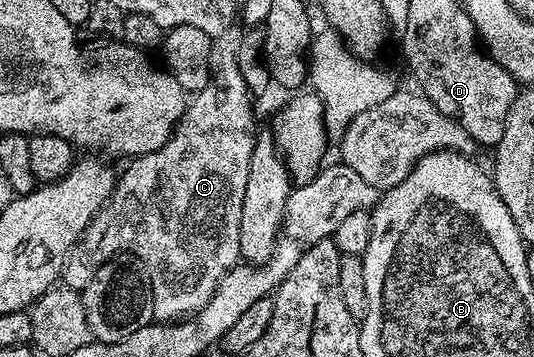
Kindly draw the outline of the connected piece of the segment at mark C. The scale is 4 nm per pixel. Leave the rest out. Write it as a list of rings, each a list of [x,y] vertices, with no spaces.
[[[236,25],[227,27],[213,38],[208,83],[187,100],[184,116],[176,123],[172,136],[157,151],[127,160],[128,168],[119,172],[112,194],[105,199],[104,206],[96,212],[88,228],[81,233],[80,240],[64,258],[62,279],[67,286],[83,292],[86,284],[98,273],[100,264],[127,253],[148,276],[155,318],[179,321],[203,311],[223,275],[238,263],[242,201],[246,201],[246,177],[250,177],[250,157],[258,138],[256,115],[252,112],[253,96],[238,69],[238,45],[243,40],[244,31]]]

